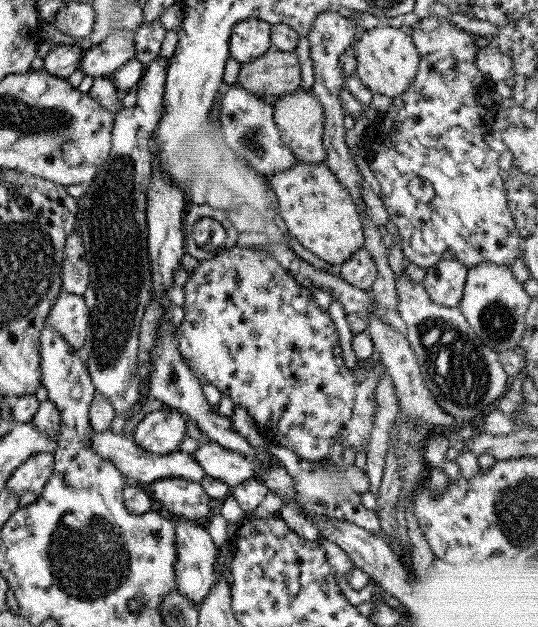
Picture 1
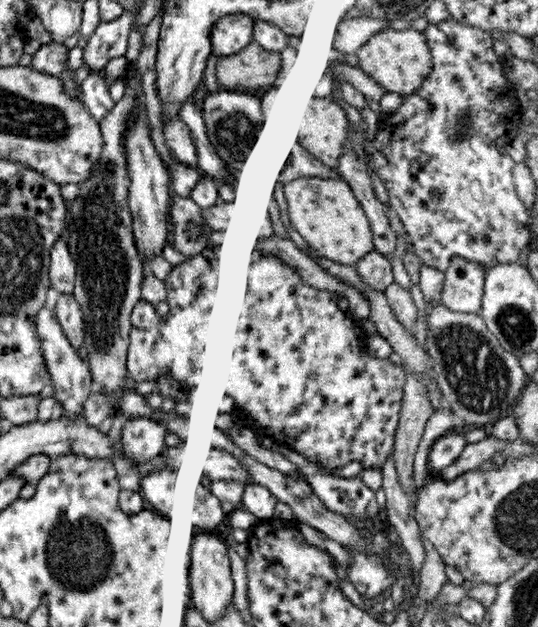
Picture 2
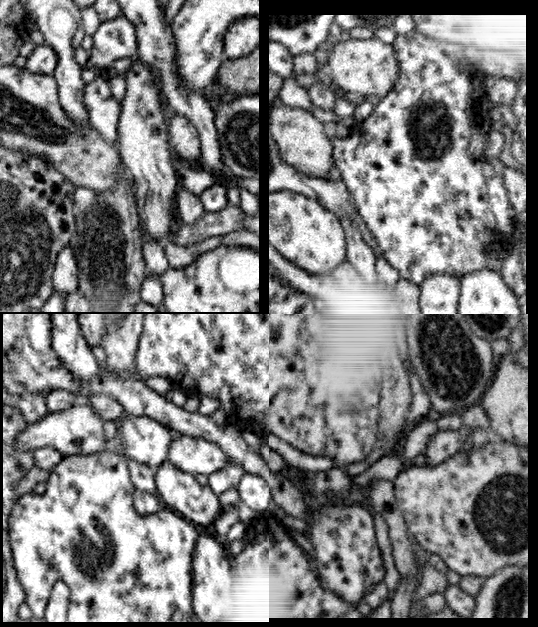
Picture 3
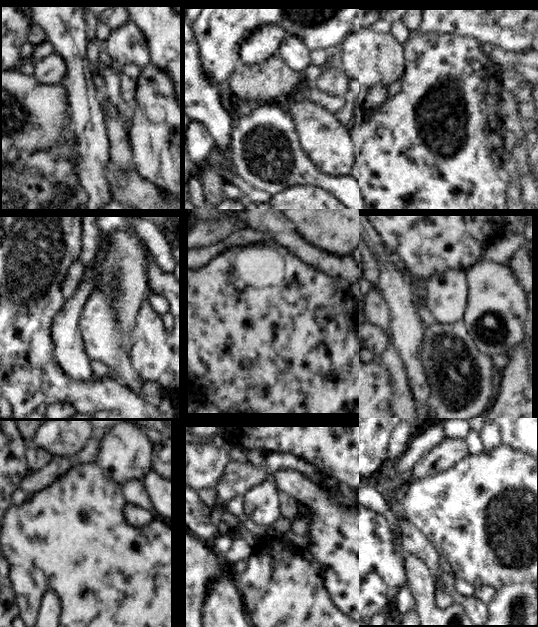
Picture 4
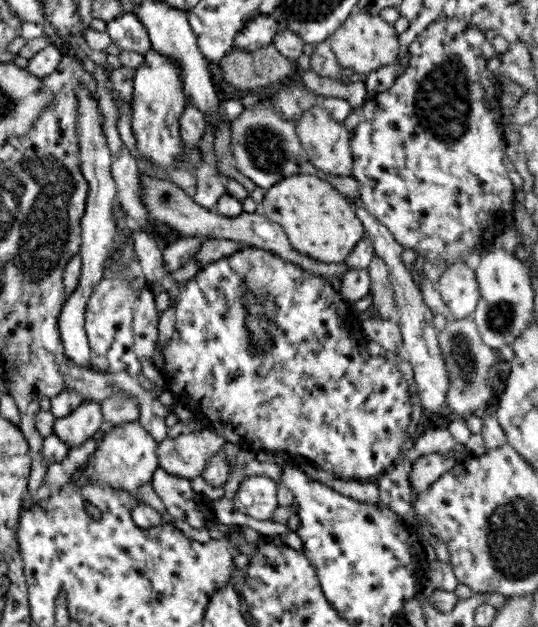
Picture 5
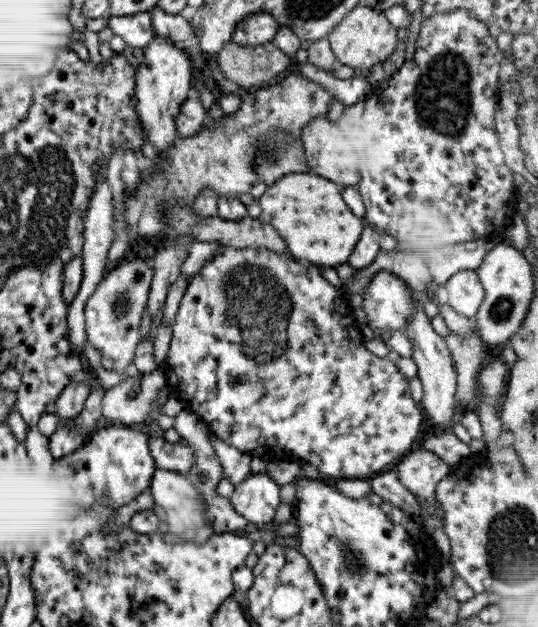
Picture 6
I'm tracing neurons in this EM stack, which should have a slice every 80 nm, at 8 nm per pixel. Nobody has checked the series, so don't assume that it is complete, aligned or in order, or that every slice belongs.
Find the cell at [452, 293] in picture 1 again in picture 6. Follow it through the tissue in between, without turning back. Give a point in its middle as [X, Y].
[464, 294]

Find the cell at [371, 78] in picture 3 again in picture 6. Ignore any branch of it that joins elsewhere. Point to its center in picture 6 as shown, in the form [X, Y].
[364, 37]

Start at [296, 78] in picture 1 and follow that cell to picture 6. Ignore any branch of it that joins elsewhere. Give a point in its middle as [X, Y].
[246, 66]

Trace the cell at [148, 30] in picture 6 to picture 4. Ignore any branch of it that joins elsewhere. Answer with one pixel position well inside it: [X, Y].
[127, 44]

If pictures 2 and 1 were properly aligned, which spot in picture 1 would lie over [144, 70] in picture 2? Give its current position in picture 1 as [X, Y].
[162, 75]

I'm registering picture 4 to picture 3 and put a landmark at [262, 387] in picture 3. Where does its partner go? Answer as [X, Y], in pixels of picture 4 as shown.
[268, 386]

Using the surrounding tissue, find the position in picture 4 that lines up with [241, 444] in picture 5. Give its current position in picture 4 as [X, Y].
[247, 452]

